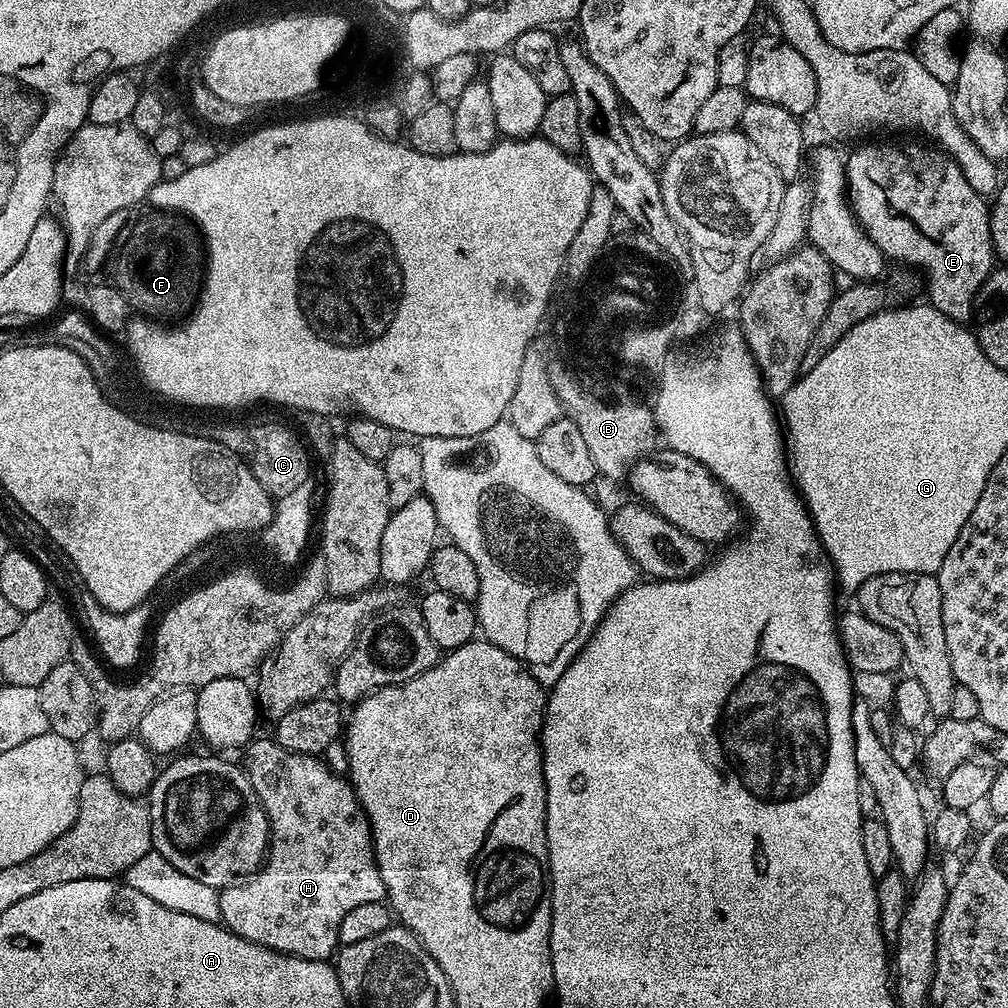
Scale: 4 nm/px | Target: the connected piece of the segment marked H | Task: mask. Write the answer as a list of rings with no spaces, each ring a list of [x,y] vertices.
[[[268,738],[268,740],[253,739],[247,745],[247,752],[248,757],[242,760],[242,767],[248,774],[248,781],[252,784],[254,794],[259,798],[260,804],[264,808],[264,815],[268,817],[270,839],[266,855],[259,869],[243,882],[232,884],[220,892],[219,923],[228,931],[238,934],[238,938],[246,938],[263,948],[269,948],[287,956],[297,956],[303,960],[331,961],[340,944],[338,926],[342,926],[342,918],[346,918],[346,914],[350,914],[350,910],[354,910],[354,906],[362,906],[366,902],[381,902],[385,899],[382,876],[378,874],[378,866],[376,865],[376,853],[372,850],[372,828],[368,825],[368,817],[365,816],[364,809],[360,807],[360,800],[357,799],[356,791],[352,789],[351,783],[344,776],[334,774],[328,769],[324,765],[323,759],[286,750],[272,738]]]

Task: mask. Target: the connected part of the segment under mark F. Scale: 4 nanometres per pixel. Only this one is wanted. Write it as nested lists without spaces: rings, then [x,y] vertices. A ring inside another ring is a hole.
[[[166,211],[152,215],[156,216],[142,217],[124,240],[117,242],[108,260],[108,272],[112,275],[111,283],[123,292],[135,311],[136,308],[140,311],[137,313],[172,322],[175,316],[187,317],[199,301],[206,271],[206,249],[191,219]]]

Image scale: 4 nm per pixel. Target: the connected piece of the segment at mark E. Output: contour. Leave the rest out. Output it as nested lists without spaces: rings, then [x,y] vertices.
[[[876,142],[861,143],[846,156],[844,173],[848,179],[848,203],[852,206],[856,220],[885,258],[889,261],[905,260],[908,263],[905,265],[922,273],[926,281],[926,296],[928,292],[927,299],[932,307],[942,310],[946,318],[967,325],[974,316],[978,290],[994,267],[989,201],[980,196],[978,190],[970,186],[970,182],[966,182],[966,174],[962,174],[948,153],[941,152],[935,146],[927,143],[872,143]]]

